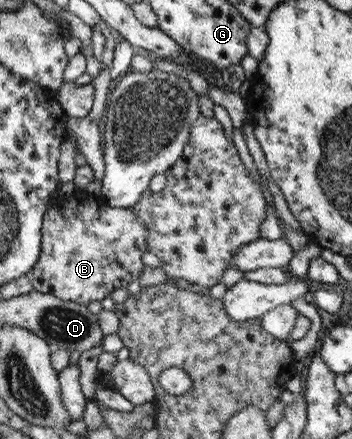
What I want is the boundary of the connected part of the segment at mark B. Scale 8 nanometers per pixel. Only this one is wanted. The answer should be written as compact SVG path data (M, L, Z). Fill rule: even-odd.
M67 199L62 205L50 203L41 222L40 253L30 269L34 291L86 305L90 301L100 302L118 287L126 288L130 281L138 281L144 266L141 257L146 251L144 238L148 231L145 225L136 219L132 209L112 207L104 203L96 205L94 201L86 201L86 199Z

